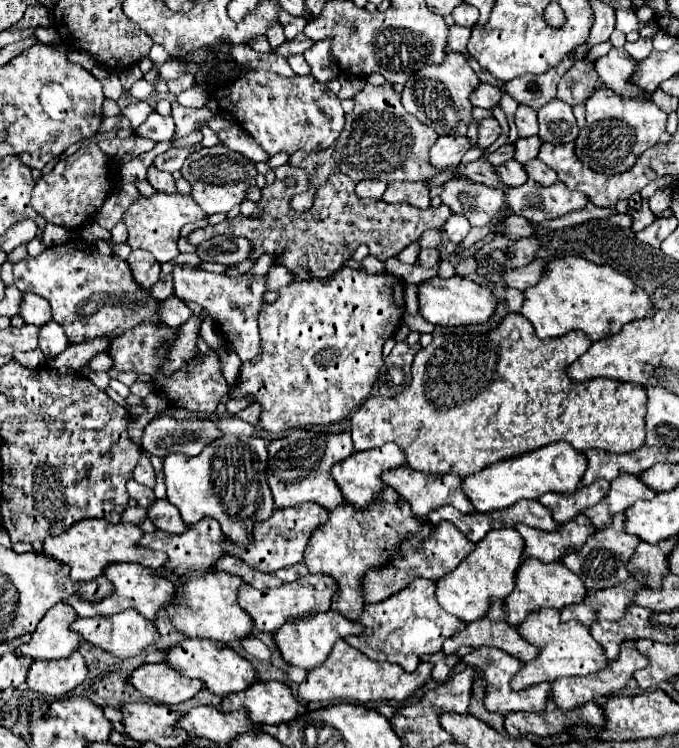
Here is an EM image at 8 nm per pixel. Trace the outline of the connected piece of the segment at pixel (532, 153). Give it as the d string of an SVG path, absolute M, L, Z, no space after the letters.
M539 136L517 138L517 140L515 140L515 146L517 146L517 152L515 152L515 160L519 160L521 164L527 164L529 160L537 158L541 144L543 144L543 142L539 140Z

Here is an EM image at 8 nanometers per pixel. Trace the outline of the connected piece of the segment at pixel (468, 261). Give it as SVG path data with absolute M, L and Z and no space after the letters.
M465 258L465 260L455 264L455 276L469 276L473 272L475 272L475 260L473 258Z

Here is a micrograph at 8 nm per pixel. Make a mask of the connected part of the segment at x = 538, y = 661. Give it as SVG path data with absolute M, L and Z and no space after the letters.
M547 610L547 612L537 612L535 616L527 618L527 624L517 626L519 632L523 632L523 638L527 638L527 642L535 642L535 646L541 648L539 656L527 664L523 664L519 676L513 678L513 688L515 690L523 690L541 682L555 682L559 678L567 678L567 676L587 676L587 674L595 674L599 670L603 670L609 660L605 656L603 646L591 636L589 626L581 624L581 622L561 622L559 618L559 610Z

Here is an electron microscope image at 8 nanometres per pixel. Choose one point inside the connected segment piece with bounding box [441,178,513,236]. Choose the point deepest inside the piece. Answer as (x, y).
(482, 206)

